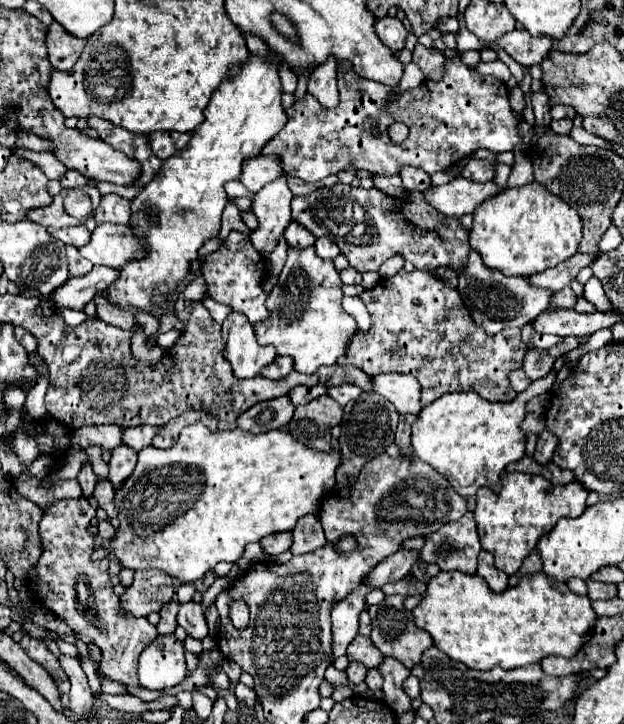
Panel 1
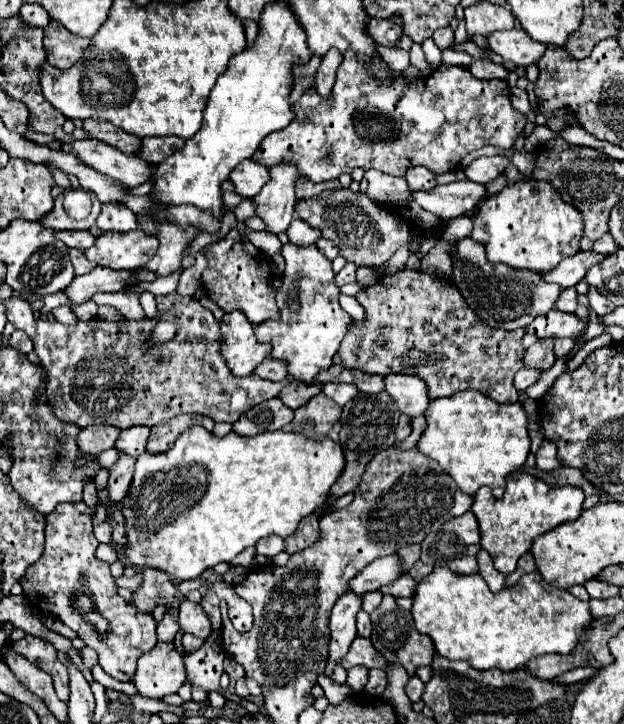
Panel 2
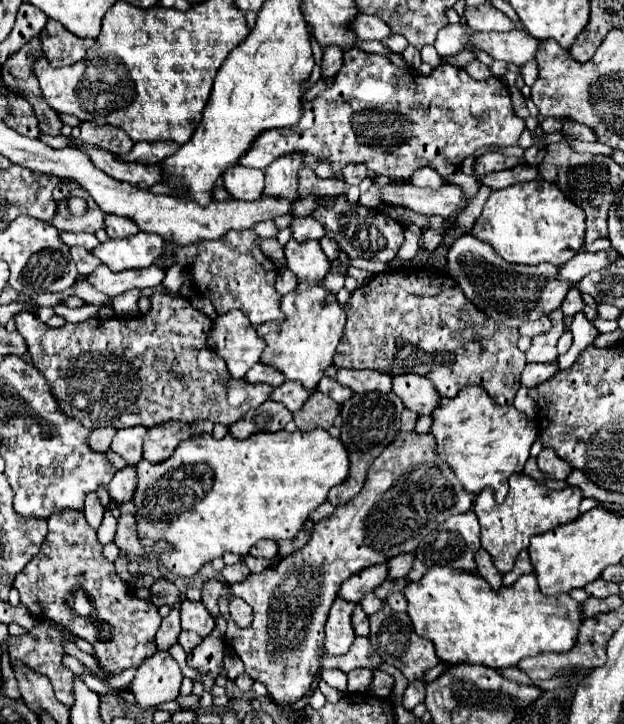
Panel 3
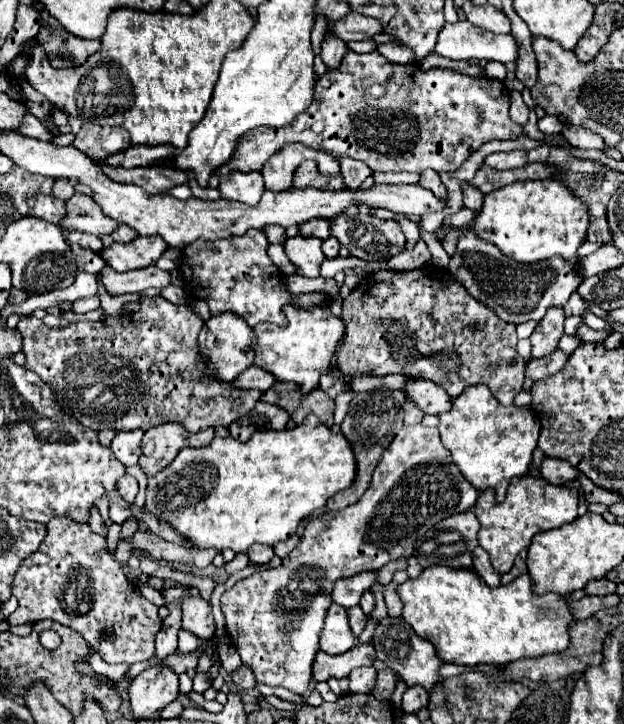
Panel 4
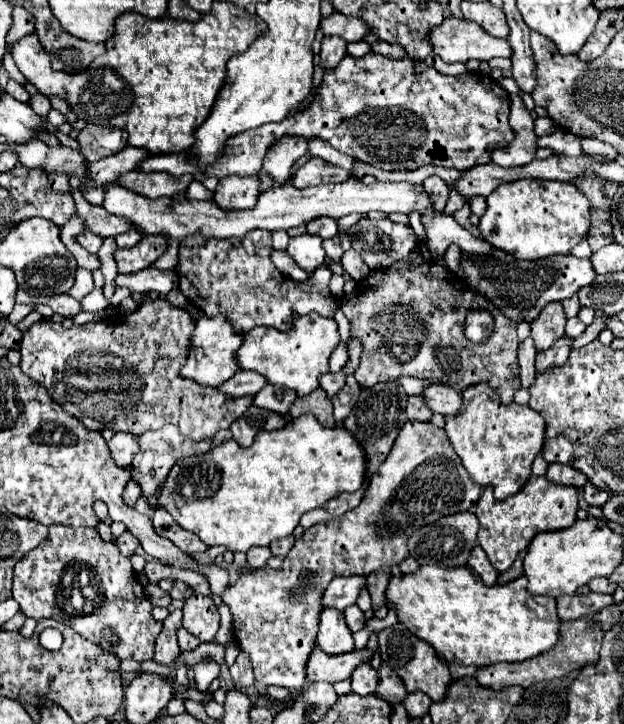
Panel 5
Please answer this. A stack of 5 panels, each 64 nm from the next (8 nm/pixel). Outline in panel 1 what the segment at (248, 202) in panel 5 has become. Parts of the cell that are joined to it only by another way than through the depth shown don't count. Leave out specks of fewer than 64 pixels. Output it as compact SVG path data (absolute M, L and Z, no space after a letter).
M252 156L250 160L242 162L242 174L240 174L240 182L252 192L256 194L258 190L262 190L264 184L276 180L282 174L282 166L278 164L278 160L274 160L274 156Z

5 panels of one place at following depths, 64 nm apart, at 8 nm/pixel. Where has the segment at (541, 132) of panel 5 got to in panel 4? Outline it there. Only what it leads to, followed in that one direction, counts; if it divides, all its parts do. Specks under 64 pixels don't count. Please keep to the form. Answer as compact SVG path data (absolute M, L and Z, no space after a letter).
M544 116L544 118L538 120L538 130L542 134L546 134L546 136L552 136L552 134L560 134L562 132L562 124L554 116Z

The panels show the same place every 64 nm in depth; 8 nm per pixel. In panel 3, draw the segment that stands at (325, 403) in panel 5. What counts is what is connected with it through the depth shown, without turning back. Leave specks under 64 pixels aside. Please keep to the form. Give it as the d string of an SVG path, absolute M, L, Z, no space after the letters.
M314 392L306 402L304 406L294 414L294 422L298 428L324 428L328 430L334 422L334 418L338 416L340 412L340 406L330 400L330 396L322 394L322 392Z

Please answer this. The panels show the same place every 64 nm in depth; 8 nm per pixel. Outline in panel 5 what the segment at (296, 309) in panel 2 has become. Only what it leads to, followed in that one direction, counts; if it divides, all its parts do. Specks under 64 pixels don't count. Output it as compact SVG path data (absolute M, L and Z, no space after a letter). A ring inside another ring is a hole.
M302 234L302 236L290 238L288 254L306 272L314 272L326 258L324 248L322 248L322 238L314 234ZM312 312L294 318L294 326L290 332L278 332L276 328L268 326L258 326L250 330L236 352L236 364L240 366L240 370L252 370L262 374L268 384L296 390L298 398L302 398L316 390L320 374L326 374L330 370L328 360L338 342L340 336L334 318L324 318Z

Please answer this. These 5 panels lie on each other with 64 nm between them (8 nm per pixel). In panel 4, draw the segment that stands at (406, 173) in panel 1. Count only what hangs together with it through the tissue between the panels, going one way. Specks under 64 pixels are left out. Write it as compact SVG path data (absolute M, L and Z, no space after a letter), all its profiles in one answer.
M424 170L424 172L422 172L420 186L424 186L424 188L432 190L432 192L434 192L434 196L438 196L440 200L444 200L444 198L446 198L446 188L444 188L444 184L442 184L442 180L440 180L438 172L434 172L434 170Z

